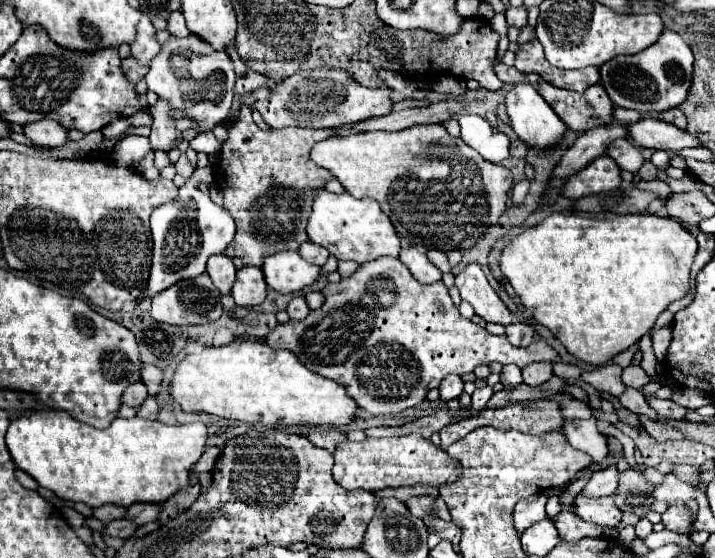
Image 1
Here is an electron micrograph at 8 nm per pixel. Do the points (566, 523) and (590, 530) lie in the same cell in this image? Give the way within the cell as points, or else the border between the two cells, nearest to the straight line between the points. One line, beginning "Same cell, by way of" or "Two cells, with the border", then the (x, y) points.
Same cell, by way of (580, 523)

